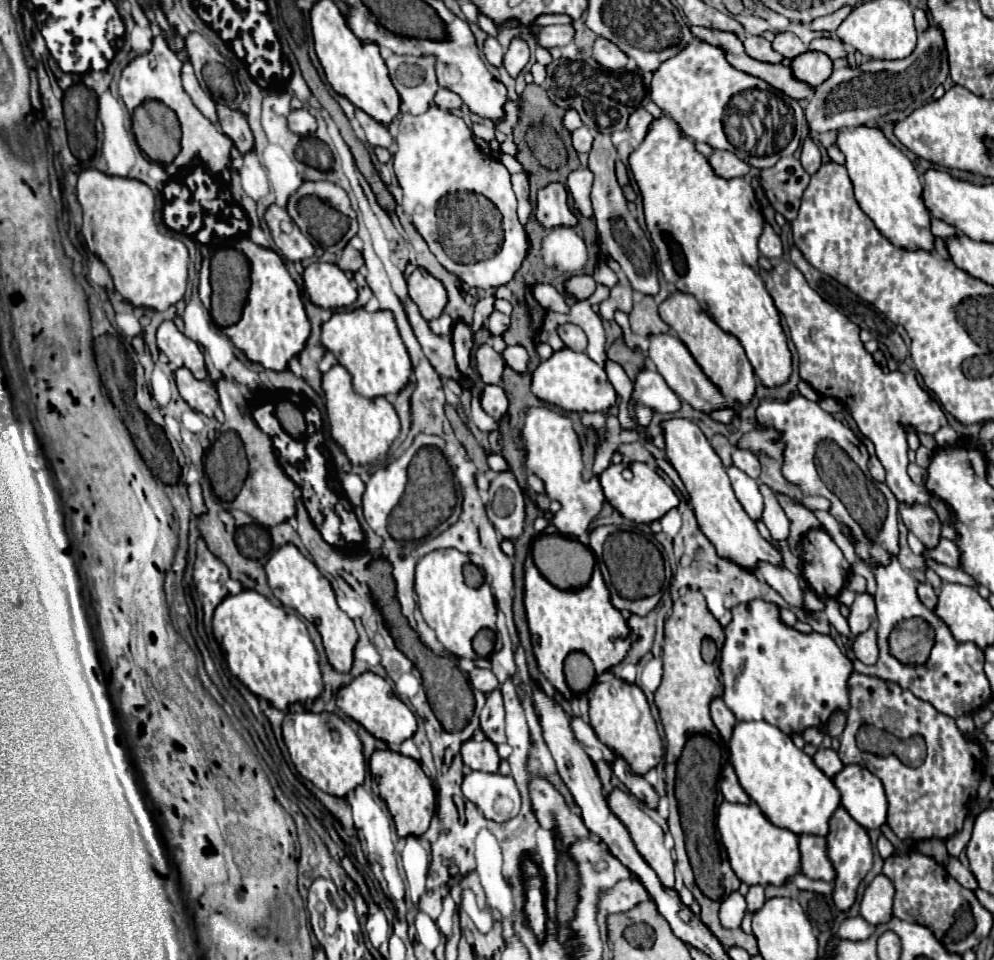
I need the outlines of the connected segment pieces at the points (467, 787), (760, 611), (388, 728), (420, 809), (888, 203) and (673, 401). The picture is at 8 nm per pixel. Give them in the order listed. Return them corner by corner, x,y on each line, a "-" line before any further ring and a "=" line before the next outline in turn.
469,772
463,780
463,794
489,820
505,822
519,814
521,796
511,776
=
751,600
733,608
733,618
725,626
725,644
721,650
721,674
725,682
723,700
739,722
765,720
781,732
803,732
809,726
823,728
835,710
849,708
847,678
853,670
851,660
839,650
827,634
803,634
781,620
781,610
773,602
=
365,672
357,676
351,684
343,686
337,692
337,706
355,722
359,722
367,732
387,744
401,744
403,740
411,738
417,730
415,714
393,694
393,688
377,674
=
375,750
369,768
373,774
373,792
387,804
389,812
399,812
399,836
421,836
435,814
435,790
421,764
391,750
=
857,126
837,132
837,148
845,154
845,166
861,210
875,222
883,236
907,250
933,250
929,212
921,200
921,180
911,160
879,130
=
641,368
633,380
633,396
629,402
629,408
635,410
637,404
655,408
657,412
677,412
681,400
679,396
667,386
665,380
661,380
661,374
653,368

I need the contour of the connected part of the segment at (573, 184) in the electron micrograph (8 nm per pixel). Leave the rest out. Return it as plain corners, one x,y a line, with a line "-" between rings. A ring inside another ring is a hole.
579,168
577,172
571,172
567,178
567,189
575,200
574,207
583,216
591,216
593,214
590,201
593,178
594,175
589,168

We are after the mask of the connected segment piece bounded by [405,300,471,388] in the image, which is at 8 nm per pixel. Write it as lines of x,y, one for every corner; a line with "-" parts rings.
411,300
405,302
405,312
407,312
409,324
411,324
413,332
415,332
415,338
419,340
419,344
421,344
425,356
429,358
431,366
439,374
443,374
443,376
447,376
451,380
457,380
463,388
469,388
471,380
461,378
461,374
459,374
459,370
455,366
455,360
453,360
453,344
449,342
449,338
433,334
427,320
423,320
423,316
419,314
419,310
415,308
415,304

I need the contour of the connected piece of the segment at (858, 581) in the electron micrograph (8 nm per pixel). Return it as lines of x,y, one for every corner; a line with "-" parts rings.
851,574
846,586
855,593
863,593
866,592
867,582
864,577
857,574

